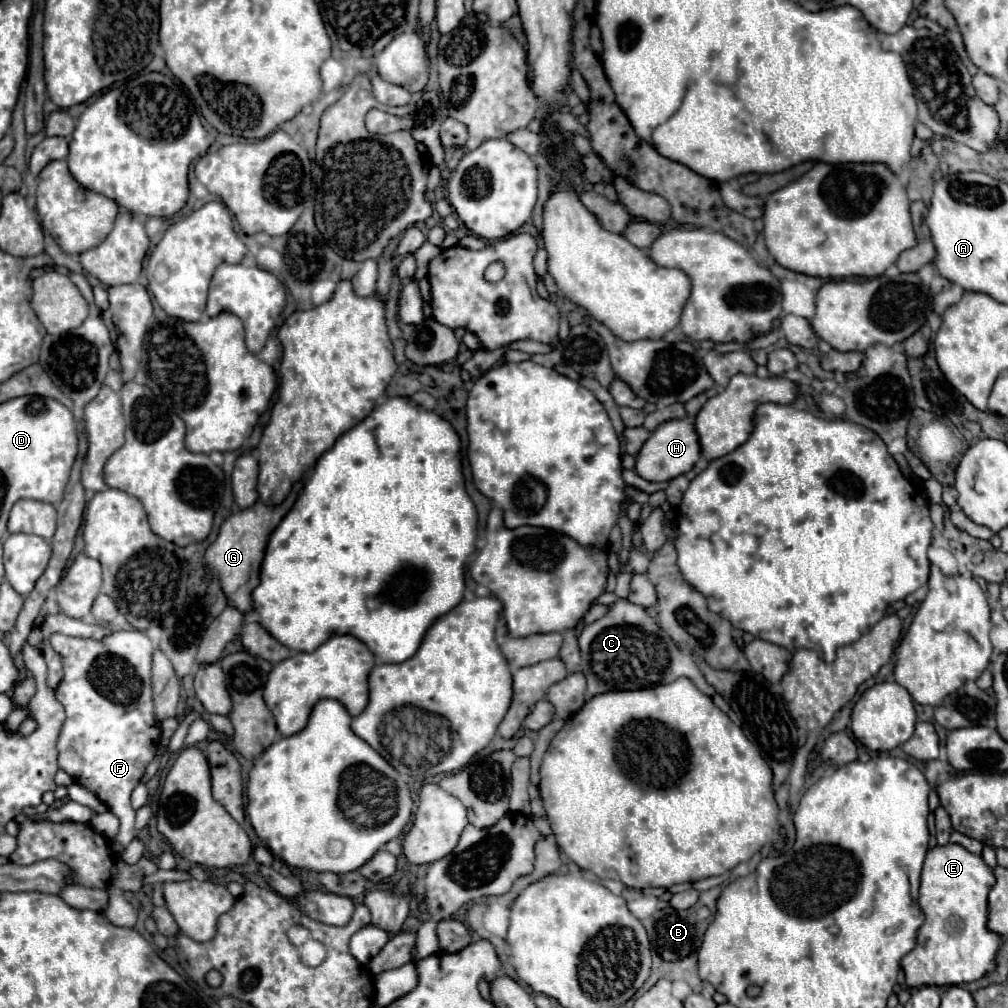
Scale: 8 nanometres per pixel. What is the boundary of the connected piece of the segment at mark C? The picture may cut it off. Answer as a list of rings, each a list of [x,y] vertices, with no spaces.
[[[618,599],[608,607],[608,613],[586,625],[578,637],[582,651],[582,673],[588,681],[586,699],[614,689],[642,689],[658,683],[670,683],[678,677],[688,677],[702,693],[716,695],[716,689],[704,679],[692,655],[674,647],[674,641],[658,627],[644,607]]]

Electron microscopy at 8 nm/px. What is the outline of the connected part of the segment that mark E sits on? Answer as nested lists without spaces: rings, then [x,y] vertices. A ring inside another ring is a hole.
[[[936,845],[926,853],[918,897],[926,919],[918,931],[914,951],[902,959],[910,987],[960,985],[976,981],[994,969],[994,955],[1002,941],[986,927],[988,891],[992,883],[996,883],[994,873],[982,857],[968,853],[960,845]]]

